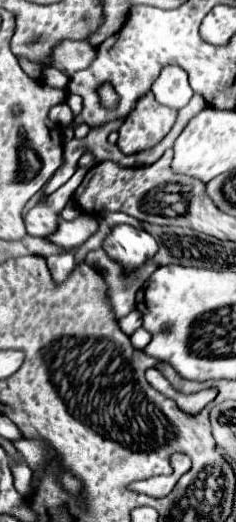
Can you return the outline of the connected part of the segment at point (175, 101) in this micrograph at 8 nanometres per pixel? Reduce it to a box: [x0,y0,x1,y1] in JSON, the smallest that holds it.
[152,66,194,110]

